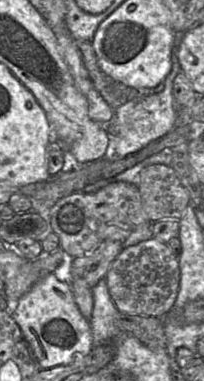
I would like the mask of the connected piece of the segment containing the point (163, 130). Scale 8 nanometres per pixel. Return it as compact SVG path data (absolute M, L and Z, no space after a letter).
M180 31L175 34L171 52L171 70L163 81L163 91L146 91L139 97L128 100L114 110L114 116L109 123L110 129L108 129L108 132L110 140L114 141L115 157L124 158L127 155L140 151L150 142L169 133L177 125L177 109L174 103L173 82L177 74L181 72L178 50L185 32Z

